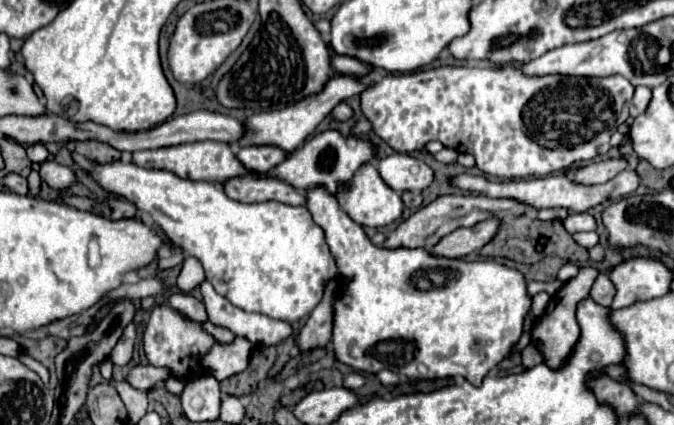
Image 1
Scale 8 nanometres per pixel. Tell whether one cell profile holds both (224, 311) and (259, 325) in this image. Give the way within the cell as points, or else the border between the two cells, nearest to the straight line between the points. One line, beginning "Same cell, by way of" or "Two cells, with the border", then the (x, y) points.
Same cell, by way of (240, 326)

